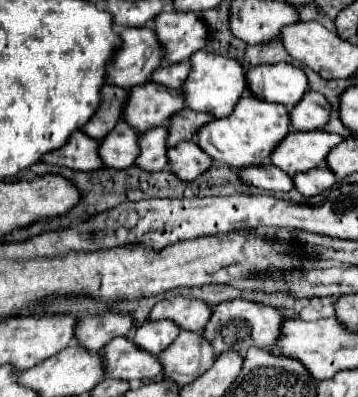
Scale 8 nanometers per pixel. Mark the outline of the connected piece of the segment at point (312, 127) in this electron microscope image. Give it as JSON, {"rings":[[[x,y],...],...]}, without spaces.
{"rings":[[[309,91],[291,111],[291,125],[299,131],[317,131],[327,125],[329,115],[331,103],[321,93]]]}

